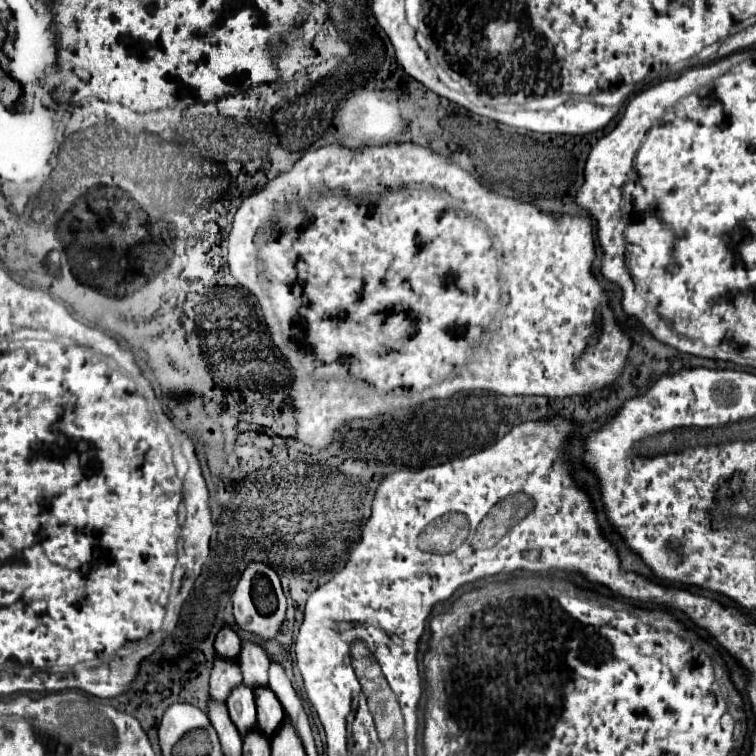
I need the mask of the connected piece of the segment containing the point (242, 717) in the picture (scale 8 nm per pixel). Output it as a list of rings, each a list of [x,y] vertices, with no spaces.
[[[242,685],[238,693],[232,693],[228,705],[230,719],[234,721],[238,733],[244,737],[250,729],[256,727],[256,705],[254,705],[254,695]]]

